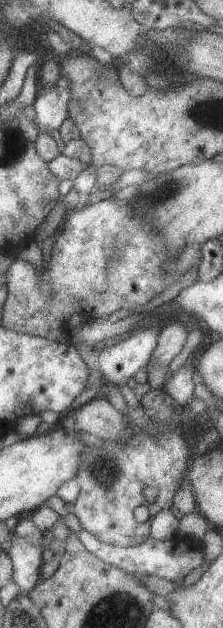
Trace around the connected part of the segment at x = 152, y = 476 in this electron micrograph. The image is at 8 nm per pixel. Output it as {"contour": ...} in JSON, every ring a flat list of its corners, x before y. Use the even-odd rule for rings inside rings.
{"contour":[[128,419,128,424,134,431,134,435,125,444,106,441,103,442,103,447,101,448,87,446,80,455,80,465,75,475,79,483,80,494,72,503,72,513,77,517,82,529,94,535,95,539,98,539,100,542,121,546,122,548,143,543,149,538,150,522,138,523,135,521,133,518,133,509,139,507,139,505,147,507,150,518,158,511,170,509,175,488,182,480,185,480,187,445,183,441,181,426,170,426,167,428,166,424,159,426,151,419,150,422,158,428,158,441,141,433,141,430],[145,487,157,487,158,491,153,503,145,500,143,496,143,489]]}

